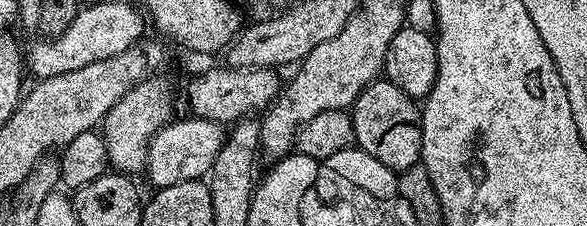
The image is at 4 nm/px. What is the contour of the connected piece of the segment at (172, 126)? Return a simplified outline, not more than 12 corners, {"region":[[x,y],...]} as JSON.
{"region":[[172,120],[147,148],[145,175],[162,188],[210,175],[225,130]]}

